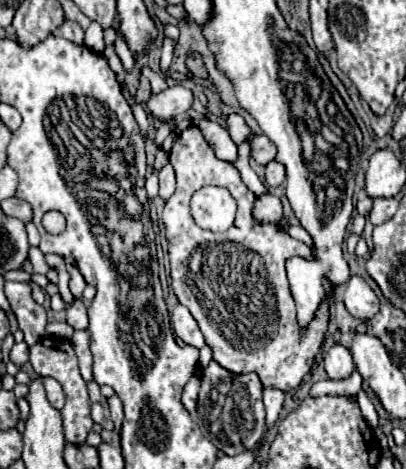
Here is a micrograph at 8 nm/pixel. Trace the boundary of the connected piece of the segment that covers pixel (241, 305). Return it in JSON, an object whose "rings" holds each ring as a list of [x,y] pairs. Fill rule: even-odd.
{"rings":[[[190,126],[182,130],[172,146],[170,162],[176,170],[176,192],[170,200],[166,200],[162,220],[166,226],[166,238],[168,238],[168,252],[170,252],[170,278],[172,278],[172,290],[180,304],[184,304],[194,320],[198,322],[206,344],[214,352],[214,360],[226,368],[232,374],[248,374],[256,372],[260,376],[262,386],[272,386],[284,392],[296,390],[302,382],[302,378],[310,372],[316,354],[320,352],[320,344],[324,340],[326,328],[328,328],[328,316],[330,316],[330,302],[324,298],[324,306],[316,310],[312,322],[302,328],[296,318],[296,306],[292,302],[292,294],[288,290],[288,278],[284,274],[286,260],[292,256],[300,258],[312,258],[312,248],[306,246],[300,240],[294,240],[286,232],[280,230],[278,224],[260,224],[252,216],[252,208],[256,202],[256,194],[250,192],[240,172],[224,160],[218,160],[214,156],[212,146],[204,140],[202,130],[198,126]],[[202,186],[222,186],[228,188],[230,194],[238,202],[238,214],[232,228],[228,228],[224,234],[214,234],[208,230],[202,230],[196,226],[192,214],[190,214],[190,198],[196,190]]]}

